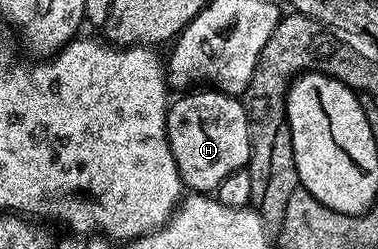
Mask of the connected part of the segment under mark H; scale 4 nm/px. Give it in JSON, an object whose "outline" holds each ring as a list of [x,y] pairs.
{"outline":[[[201,88],[196,92],[186,93],[186,98],[168,107],[164,134],[169,137],[182,183],[193,192],[215,192],[231,172],[246,169],[251,156],[246,103],[216,88]]]}

